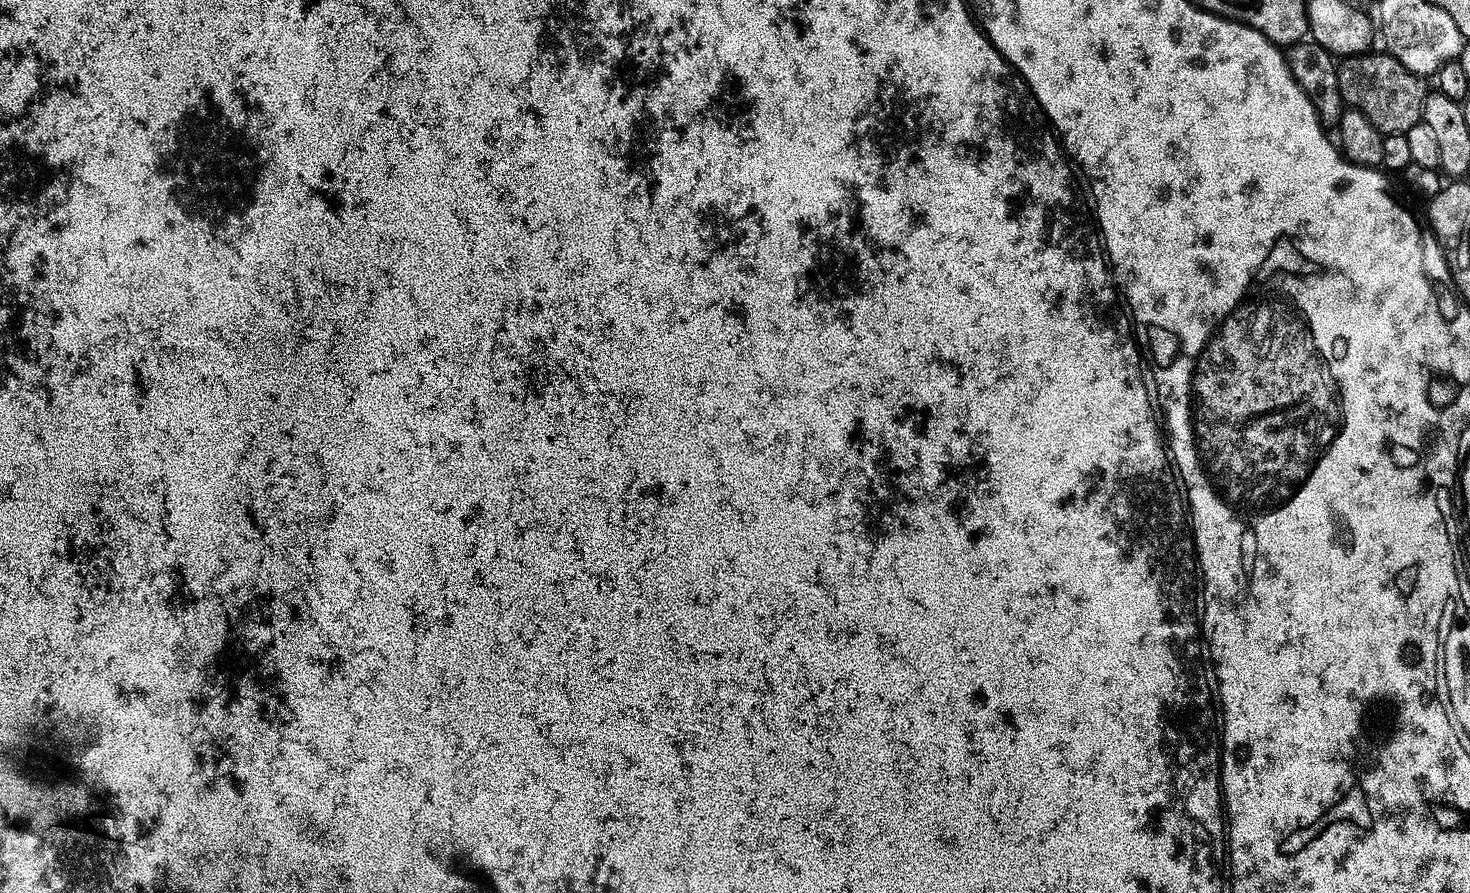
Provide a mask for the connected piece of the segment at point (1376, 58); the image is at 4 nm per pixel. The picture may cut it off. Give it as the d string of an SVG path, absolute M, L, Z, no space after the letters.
M1371 50L1354 54L1340 65L1338 88L1344 91L1344 100L1354 106L1360 106L1386 134L1409 132L1415 124L1421 123L1428 109L1429 99L1437 94L1438 89L1431 76L1417 74L1405 67L1401 59L1387 50Z

